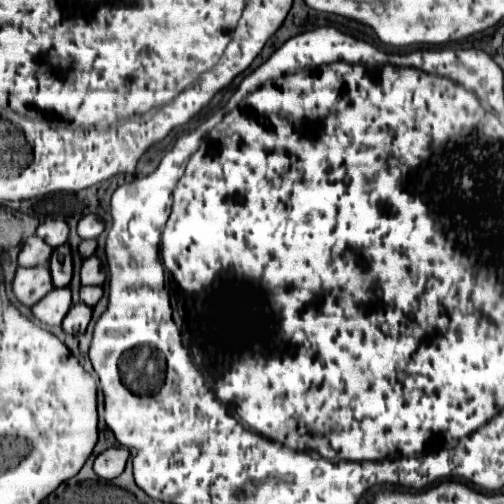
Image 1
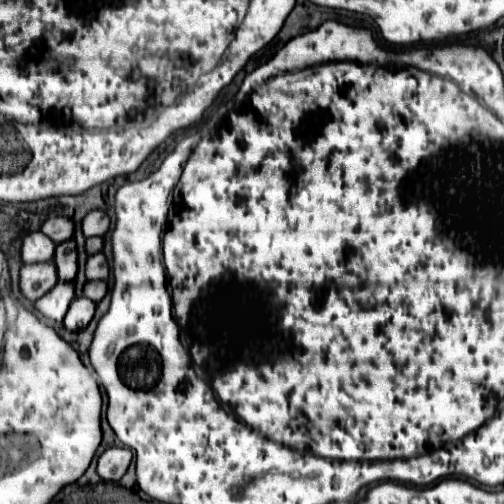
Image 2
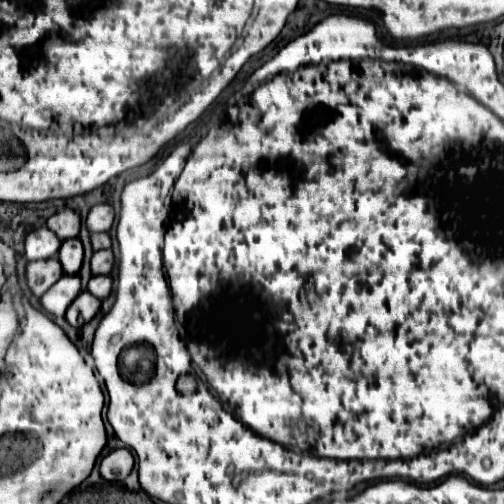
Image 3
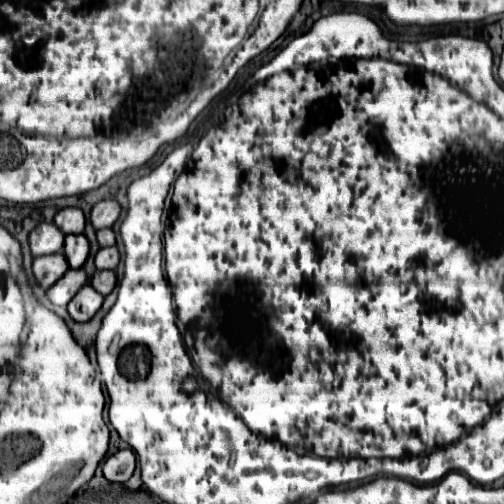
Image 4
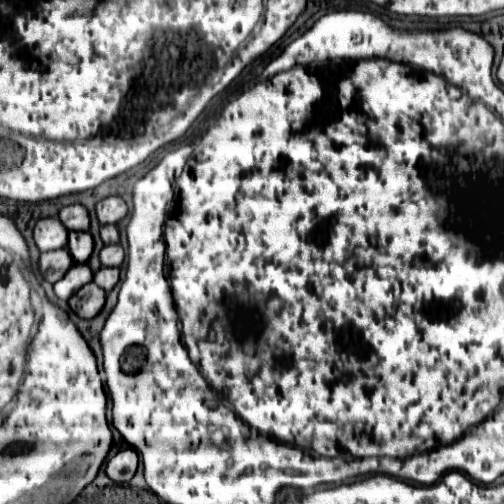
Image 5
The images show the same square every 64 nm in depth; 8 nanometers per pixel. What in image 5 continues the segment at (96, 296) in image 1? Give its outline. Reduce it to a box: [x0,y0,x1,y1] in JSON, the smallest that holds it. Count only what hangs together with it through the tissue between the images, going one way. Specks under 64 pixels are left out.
[94,266,120,292]

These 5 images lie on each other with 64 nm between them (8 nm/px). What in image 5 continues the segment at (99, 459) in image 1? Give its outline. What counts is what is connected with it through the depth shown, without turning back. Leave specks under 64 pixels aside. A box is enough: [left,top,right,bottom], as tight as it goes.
[106,448,138,484]

